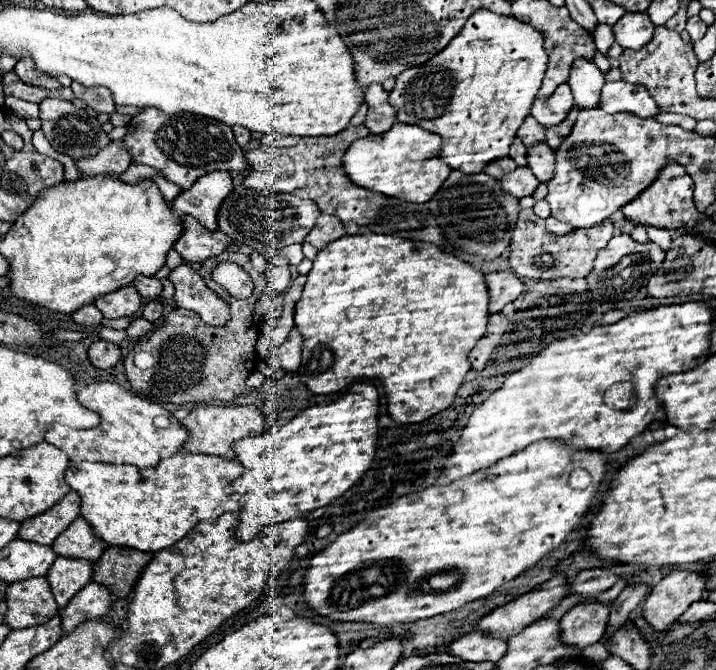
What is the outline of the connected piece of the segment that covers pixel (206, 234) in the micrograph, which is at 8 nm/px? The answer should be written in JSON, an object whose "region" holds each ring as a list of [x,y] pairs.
{"region":[[[184,215],[182,223],[184,223],[184,235],[176,241],[174,249],[186,263],[196,263],[196,261],[202,263],[208,257],[220,255],[234,243],[232,239],[228,239],[228,235],[224,235],[218,229],[208,231],[194,217]]]}

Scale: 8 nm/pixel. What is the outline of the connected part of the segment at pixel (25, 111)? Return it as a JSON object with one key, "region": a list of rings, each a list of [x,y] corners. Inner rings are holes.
{"region":[[[6,97],[4,105],[18,117],[38,117],[38,113],[40,113],[36,103],[28,103],[28,101],[22,101],[16,97]]]}

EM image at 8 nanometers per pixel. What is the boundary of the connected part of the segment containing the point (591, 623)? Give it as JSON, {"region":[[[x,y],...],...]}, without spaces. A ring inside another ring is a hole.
{"region":[[[598,601],[578,603],[560,619],[560,641],[578,649],[598,643],[606,633],[608,611],[610,605]]]}

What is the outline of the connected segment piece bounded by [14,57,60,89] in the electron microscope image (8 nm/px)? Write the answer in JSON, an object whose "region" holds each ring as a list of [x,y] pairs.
{"region":[[[24,57],[16,63],[14,73],[28,85],[36,85],[36,87],[44,87],[44,89],[60,89],[60,83],[56,77],[50,77],[46,73],[40,73],[34,65],[34,61],[30,57]]]}

